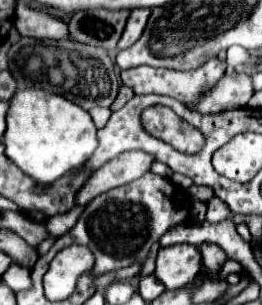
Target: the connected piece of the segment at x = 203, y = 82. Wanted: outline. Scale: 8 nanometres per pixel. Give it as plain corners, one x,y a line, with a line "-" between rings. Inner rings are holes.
211,58
207,64
203,64
201,68
195,68
191,72
179,72
179,70
171,70
171,68
151,68
151,66
137,66
131,70
123,70
121,72
121,80
123,86
133,88
135,94
165,94
165,96
173,96
179,102
183,102
185,106
193,106
195,100
199,100
199,96
203,96
205,90
211,90
225,74
225,60
219,58

